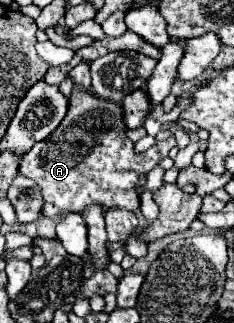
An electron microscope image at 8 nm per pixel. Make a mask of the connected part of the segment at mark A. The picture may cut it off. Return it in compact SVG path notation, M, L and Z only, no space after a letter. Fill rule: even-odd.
M80 85L72 87L72 97L68 103L68 113L58 125L58 129L46 139L38 141L20 163L20 175L34 179L42 193L44 193L44 215L46 217L58 217L66 213L84 213L90 205L100 205L102 209L122 207L128 211L140 209L140 175L146 175L152 171L164 157L168 157L168 151L174 147L174 139L158 141L154 147L150 147L144 153L134 151L134 143L126 137L126 125L124 125L124 109L120 103L102 99L94 95L90 89L82 89Z

